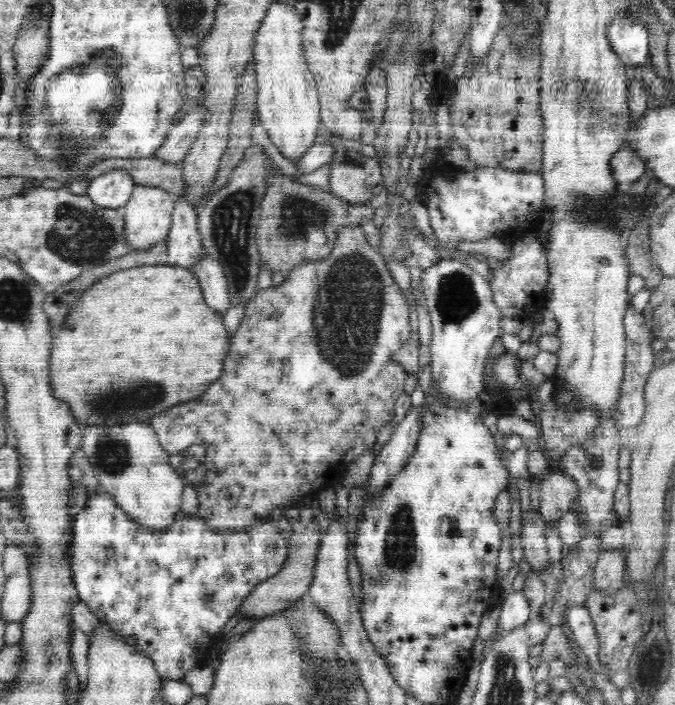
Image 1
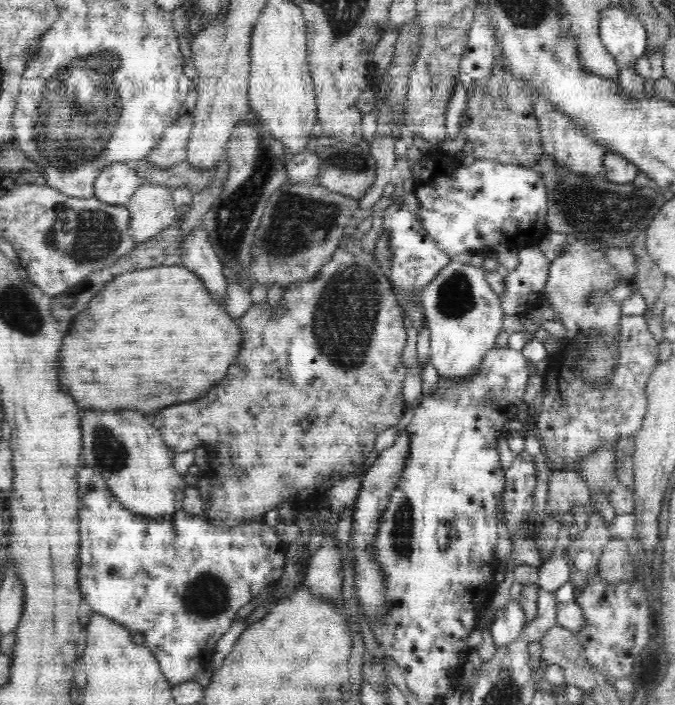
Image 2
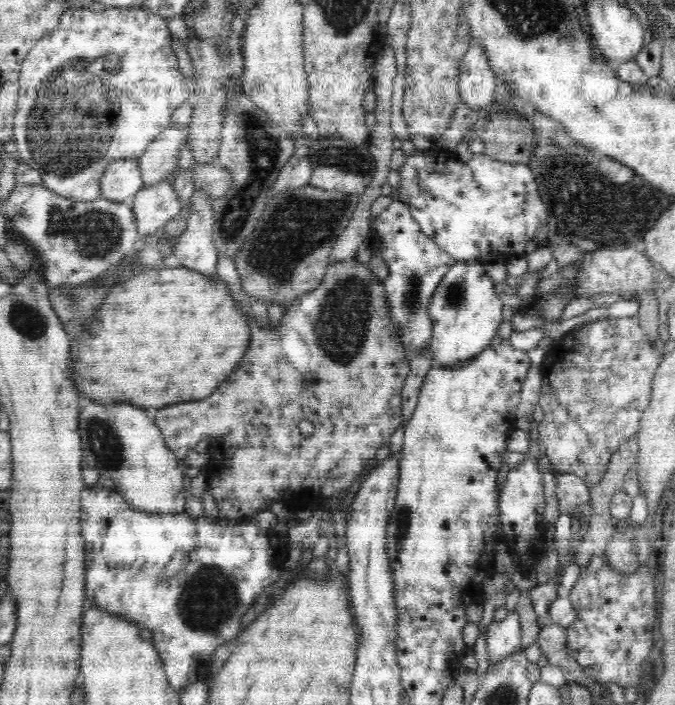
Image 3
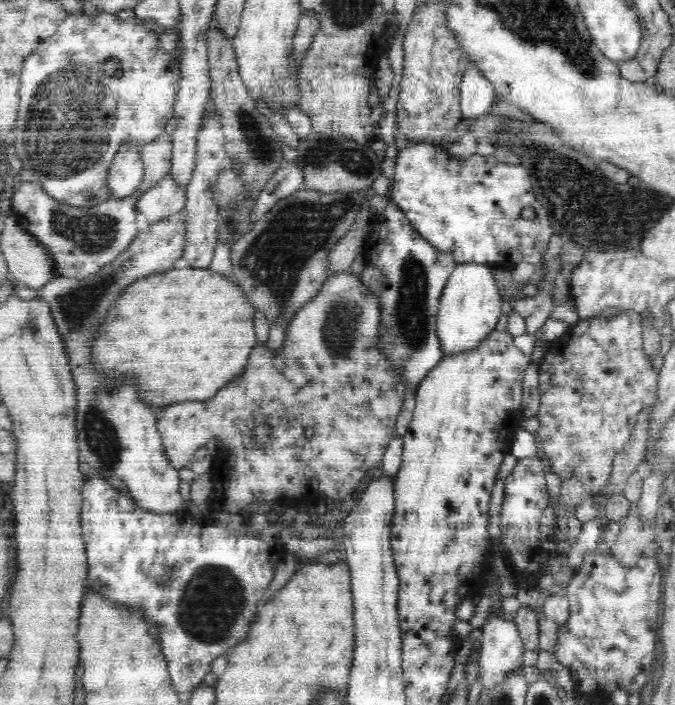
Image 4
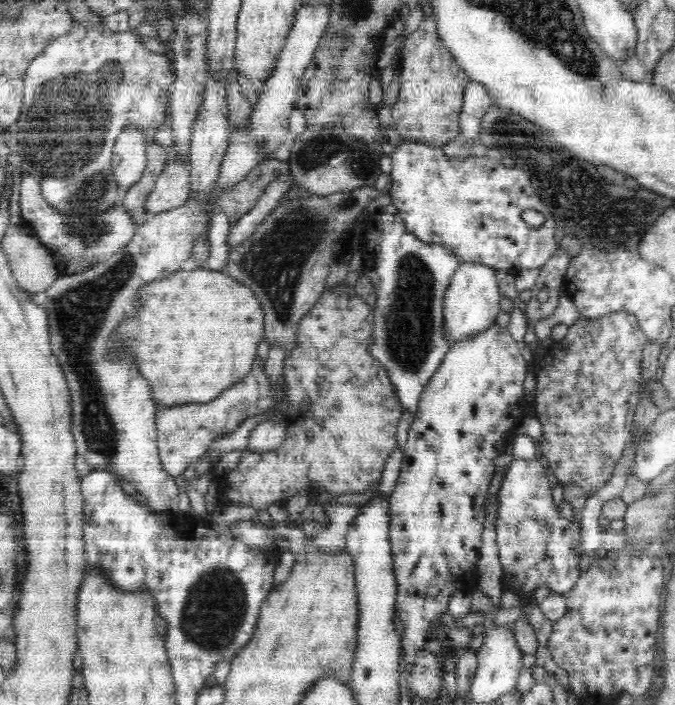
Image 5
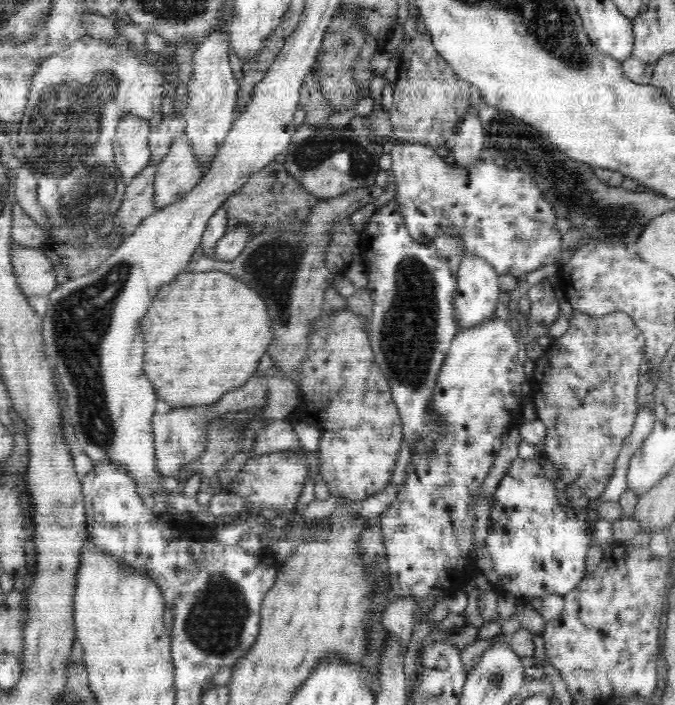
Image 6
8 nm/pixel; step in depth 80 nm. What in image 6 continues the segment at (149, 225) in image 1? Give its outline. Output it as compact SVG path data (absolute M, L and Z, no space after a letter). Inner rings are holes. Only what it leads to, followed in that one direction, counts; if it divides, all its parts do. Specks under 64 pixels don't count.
M186 133L174 135L166 156L157 166L152 199L155 208L176 204L202 180L204 174L194 160Z

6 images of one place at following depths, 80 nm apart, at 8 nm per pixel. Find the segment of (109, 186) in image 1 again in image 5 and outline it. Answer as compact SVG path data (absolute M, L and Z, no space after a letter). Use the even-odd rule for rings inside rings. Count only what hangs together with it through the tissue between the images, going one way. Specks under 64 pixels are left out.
M138 129L124 130L113 146L112 173L120 189L127 191L139 181L146 170L146 146L148 140Z

